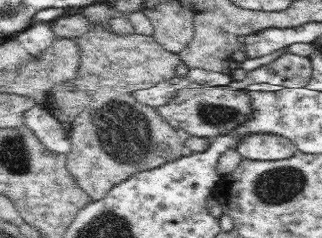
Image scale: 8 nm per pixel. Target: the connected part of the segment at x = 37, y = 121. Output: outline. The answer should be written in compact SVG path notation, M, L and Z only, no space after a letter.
M41 106L31 108L24 116L24 125L45 145L48 151L67 154L72 149L67 128Z

